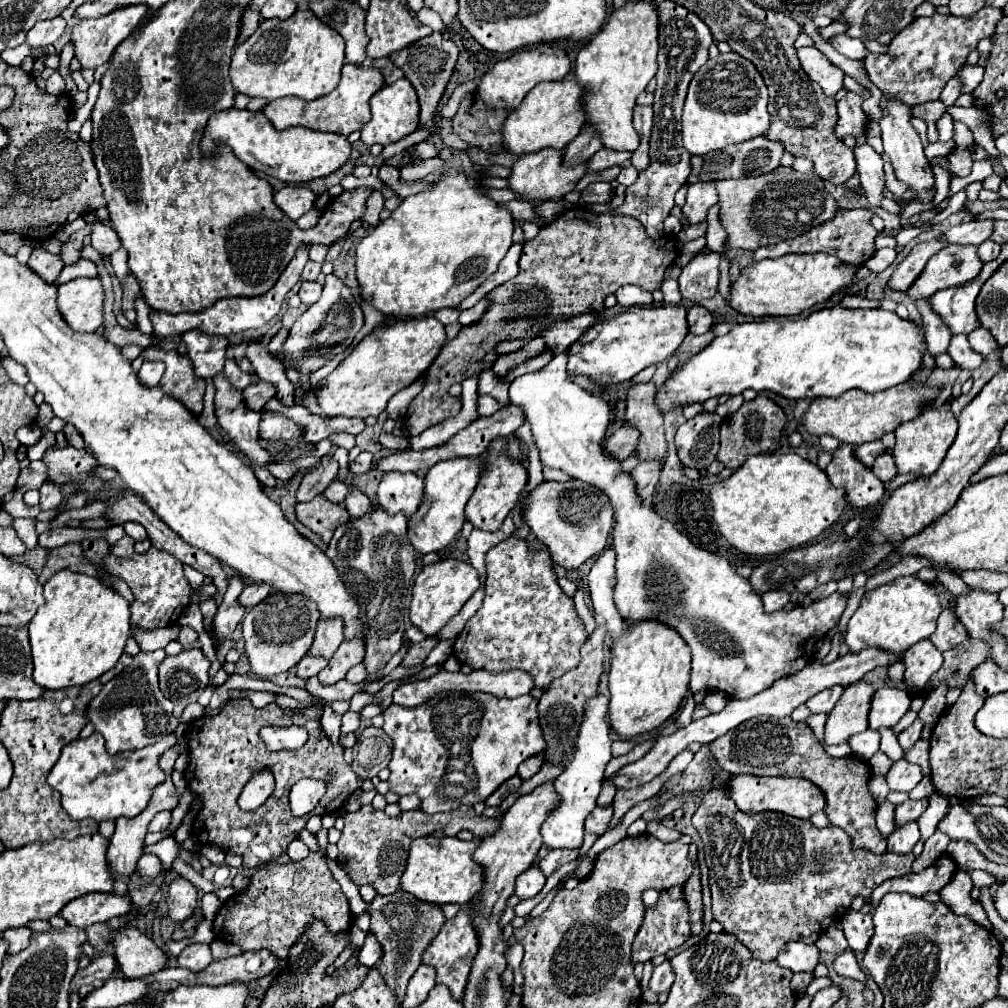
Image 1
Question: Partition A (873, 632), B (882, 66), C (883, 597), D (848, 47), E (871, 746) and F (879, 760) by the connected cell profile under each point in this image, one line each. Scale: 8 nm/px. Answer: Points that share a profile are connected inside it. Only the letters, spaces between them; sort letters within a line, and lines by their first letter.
A C
B
D
E
F

